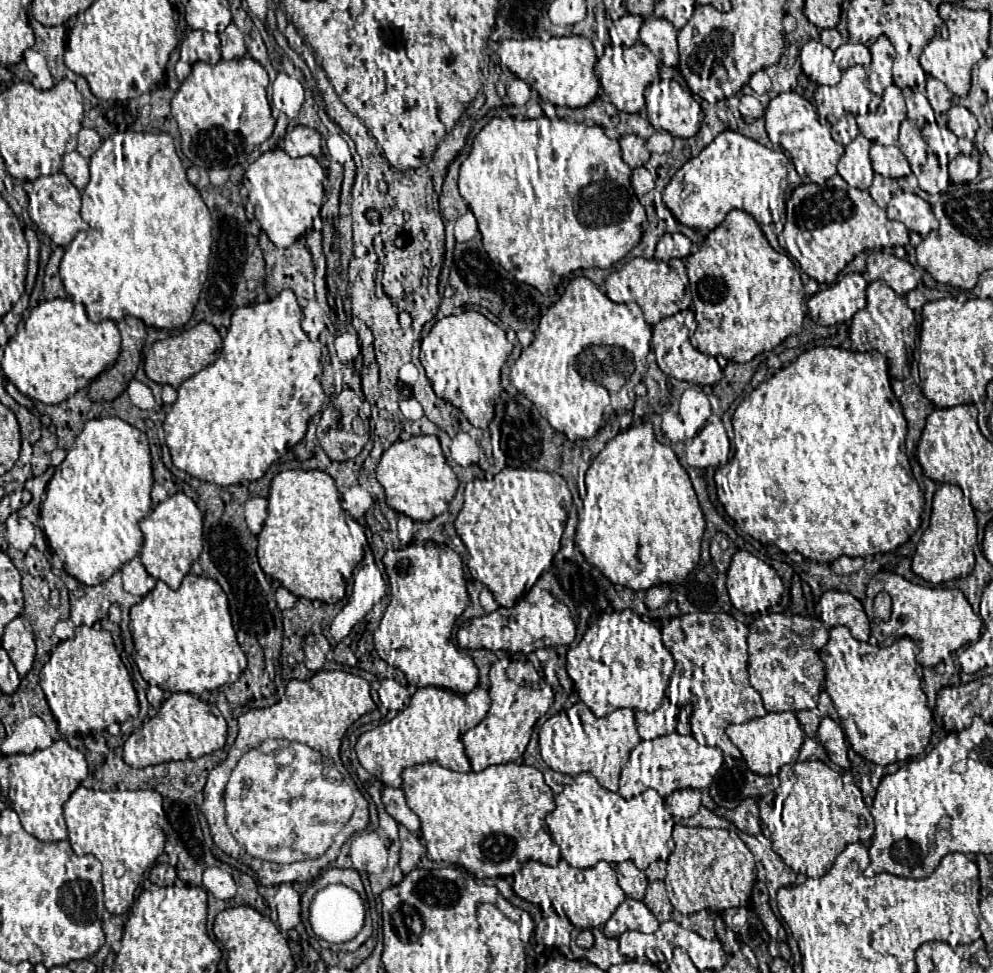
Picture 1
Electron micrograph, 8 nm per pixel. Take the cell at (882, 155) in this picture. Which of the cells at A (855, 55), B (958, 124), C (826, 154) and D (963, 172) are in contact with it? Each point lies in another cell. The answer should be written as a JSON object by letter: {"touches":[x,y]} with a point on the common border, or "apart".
{"A":"apart","B":"apart","C":"apart","D":"apart"}

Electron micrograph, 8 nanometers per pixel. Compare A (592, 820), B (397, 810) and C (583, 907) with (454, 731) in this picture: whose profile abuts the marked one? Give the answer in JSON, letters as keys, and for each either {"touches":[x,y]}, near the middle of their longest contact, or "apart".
{"A":"apart","B":{"touches":[394,787]},"C":"apart"}

